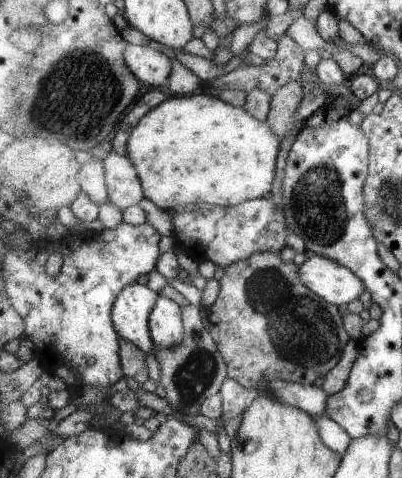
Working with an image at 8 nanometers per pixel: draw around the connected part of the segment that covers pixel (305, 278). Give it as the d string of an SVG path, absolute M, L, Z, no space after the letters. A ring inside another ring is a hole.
M312 254L299 267L302 282L340 308L359 298L366 288L363 279L350 268L318 254Z

